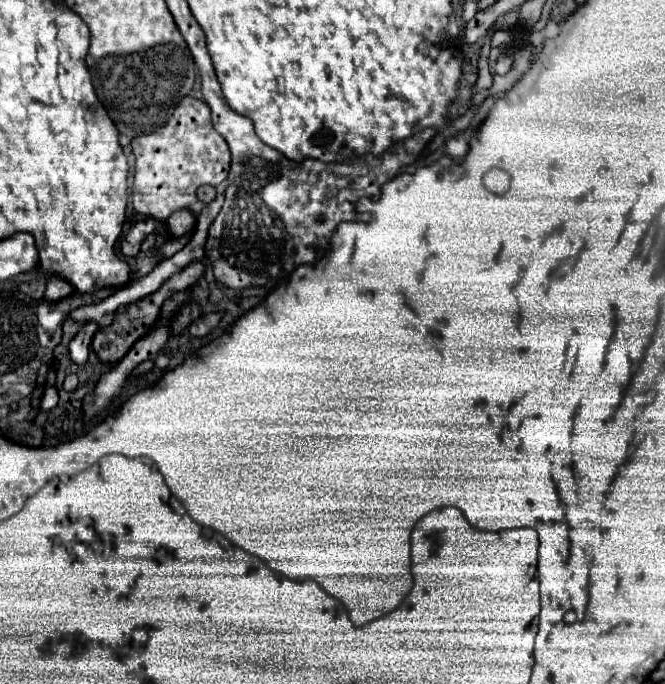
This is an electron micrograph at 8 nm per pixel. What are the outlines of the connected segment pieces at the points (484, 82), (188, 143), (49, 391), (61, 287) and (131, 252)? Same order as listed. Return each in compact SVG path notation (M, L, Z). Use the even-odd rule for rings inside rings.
M489 40L483 44L483 52L481 52L481 58L479 58L479 80L475 84L475 92L479 88L489 88L493 84L493 76L489 72L489 64L487 64L487 54L489 54Z
M187 96L175 108L167 124L145 136L135 136L131 142L135 156L135 178L133 178L133 208L143 216L153 216L165 222L171 212L189 208L197 202L197 190L205 184L217 186L227 178L229 172L229 148L223 136L217 136L209 106L197 98Z
M45 387L45 392L43 392L43 396L41 397L41 409L51 410L51 408L55 408L57 400L59 400L59 396L57 396L56 387Z
M49 278L43 300L47 300L47 302L59 302L59 300L67 298L71 292L73 292L73 288L65 280L61 280L61 278Z
M145 218L145 220L137 222L137 224L127 232L127 236L125 236L123 244L121 244L121 252L123 252L125 256L137 256L141 242L143 242L151 232L153 232L153 218Z

